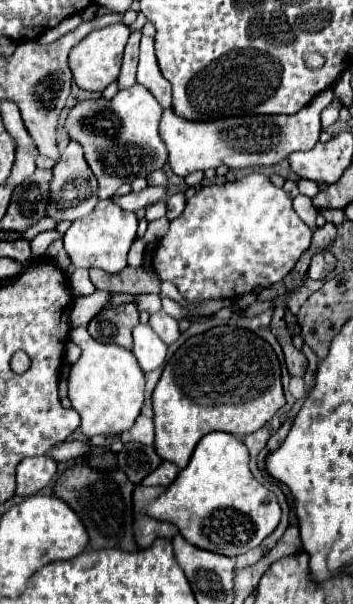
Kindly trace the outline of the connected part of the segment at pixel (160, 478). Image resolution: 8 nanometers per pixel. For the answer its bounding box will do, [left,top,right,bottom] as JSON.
[141,461,179,487]

